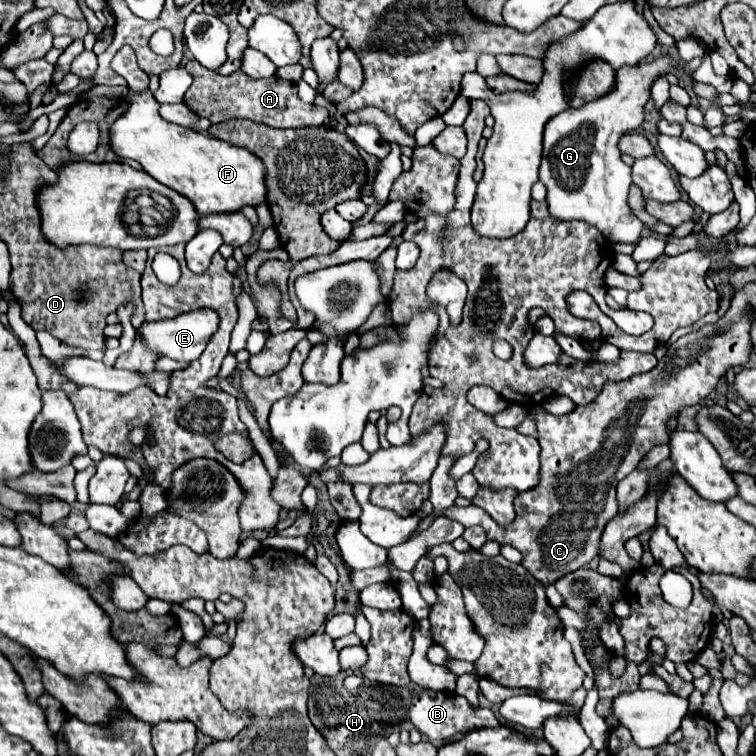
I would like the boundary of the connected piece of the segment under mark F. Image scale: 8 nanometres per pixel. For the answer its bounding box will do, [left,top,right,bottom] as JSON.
[111,92,265,216]

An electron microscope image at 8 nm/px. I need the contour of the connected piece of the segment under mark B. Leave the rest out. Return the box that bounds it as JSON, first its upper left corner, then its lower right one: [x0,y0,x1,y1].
[409,692,501,742]

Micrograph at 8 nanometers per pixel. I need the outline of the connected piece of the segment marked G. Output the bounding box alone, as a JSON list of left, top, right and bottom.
[539,56,677,242]

